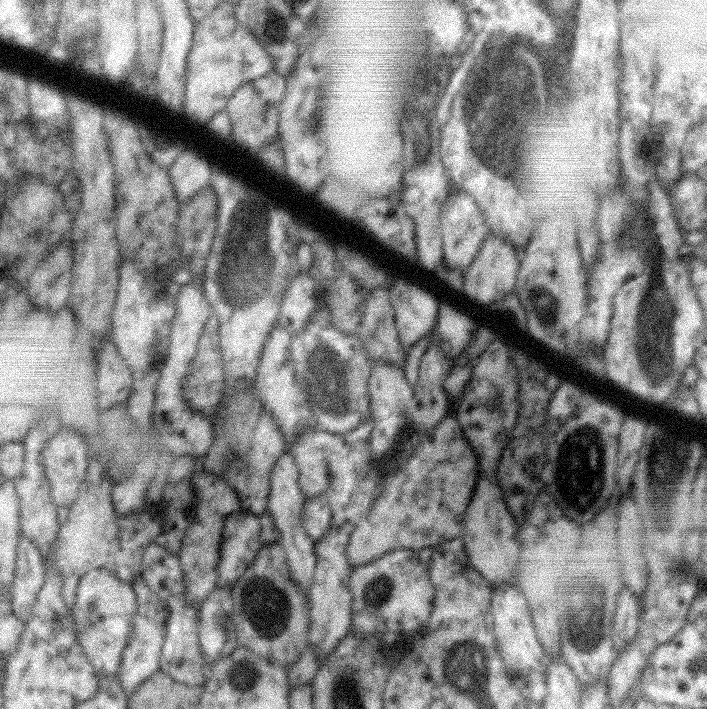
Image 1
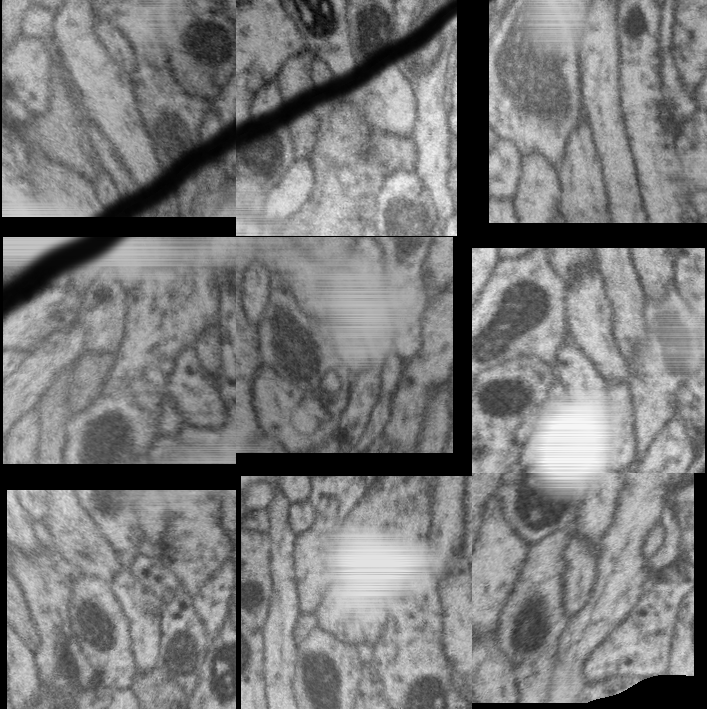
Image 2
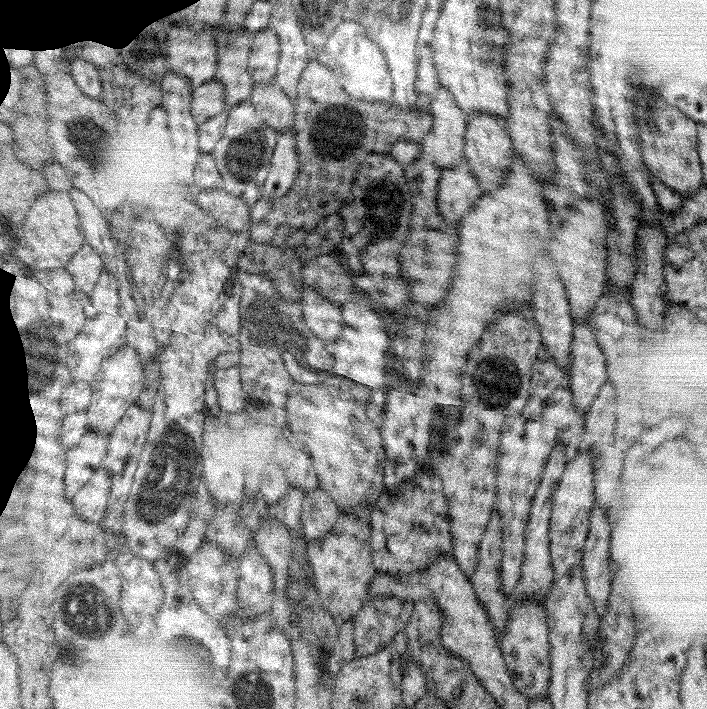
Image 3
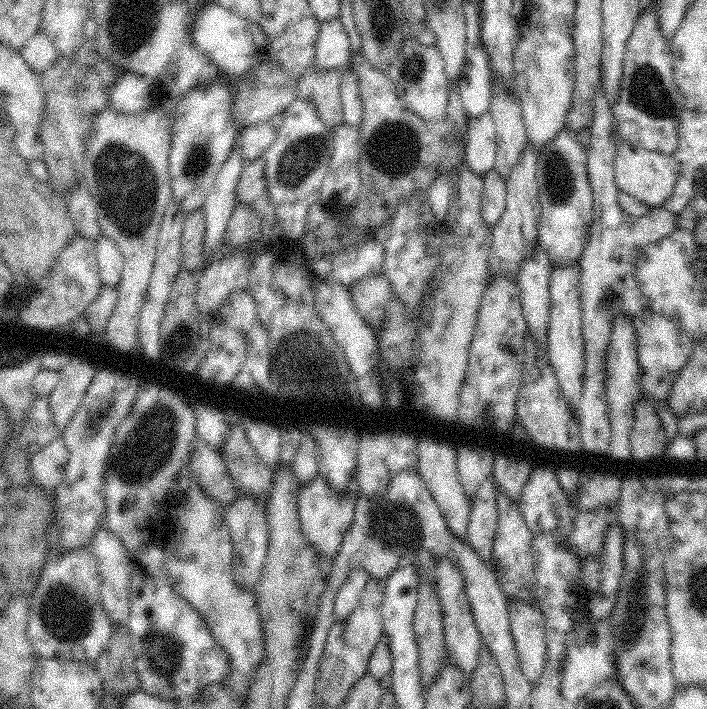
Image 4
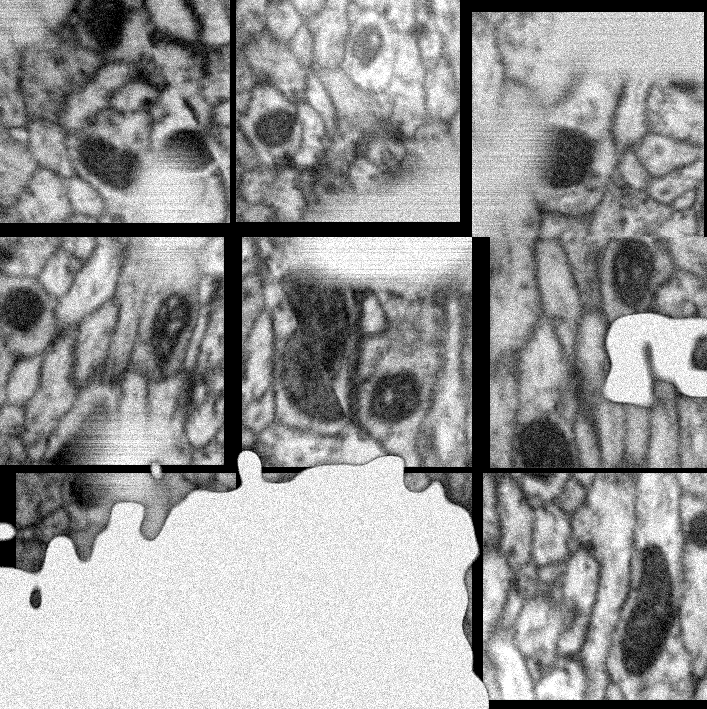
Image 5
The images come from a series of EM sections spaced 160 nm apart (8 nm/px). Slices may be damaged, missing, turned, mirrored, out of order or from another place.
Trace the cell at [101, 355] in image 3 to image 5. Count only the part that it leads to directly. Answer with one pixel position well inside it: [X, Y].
[97, 282]

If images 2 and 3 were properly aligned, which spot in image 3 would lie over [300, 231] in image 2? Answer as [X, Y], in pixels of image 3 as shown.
[278, 227]

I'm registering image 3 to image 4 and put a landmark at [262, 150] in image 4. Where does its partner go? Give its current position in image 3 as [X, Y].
[212, 142]

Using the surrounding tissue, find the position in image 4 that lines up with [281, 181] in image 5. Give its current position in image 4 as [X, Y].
[291, 232]

